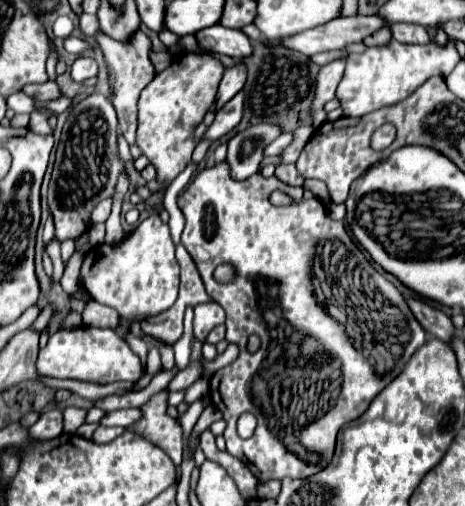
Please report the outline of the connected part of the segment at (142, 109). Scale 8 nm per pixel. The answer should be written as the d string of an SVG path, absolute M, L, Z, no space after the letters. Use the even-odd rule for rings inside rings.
M200 52L180 54L142 90L138 100L136 144L144 150L144 154L156 168L158 182L172 182L186 168L186 164L190 164L192 152L196 148L194 128L212 108L222 74L224 64L214 56Z

